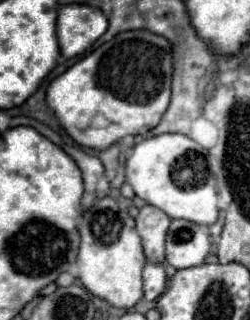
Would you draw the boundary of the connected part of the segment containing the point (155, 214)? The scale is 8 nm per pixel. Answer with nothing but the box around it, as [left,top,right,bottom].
[137,205,171,261]

